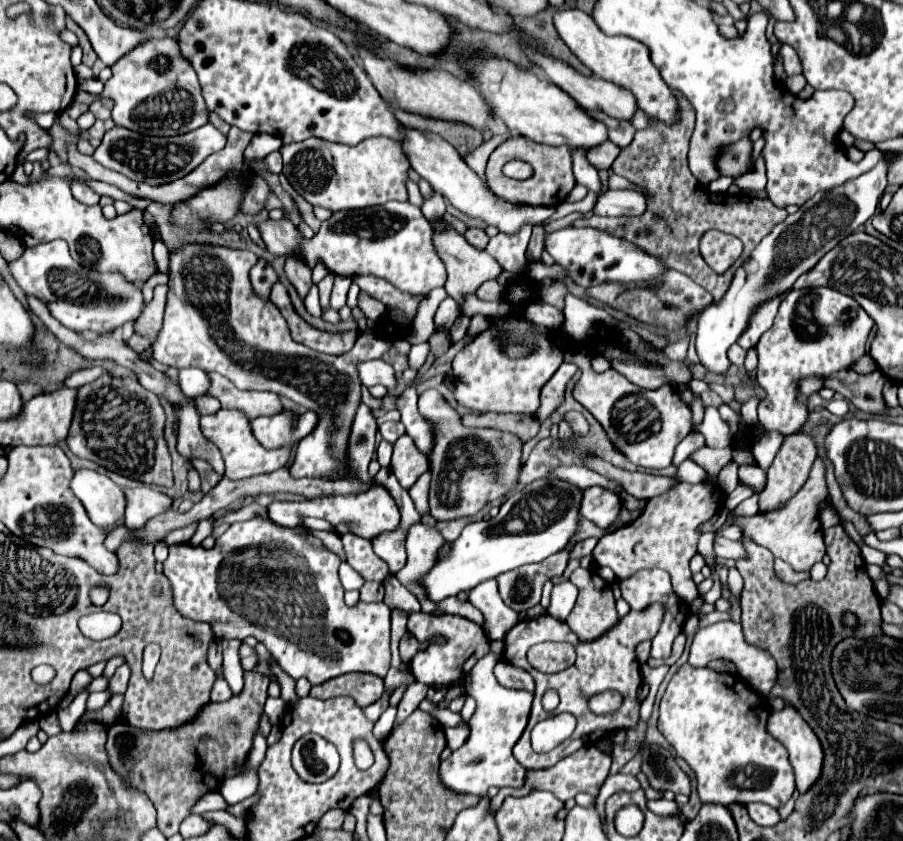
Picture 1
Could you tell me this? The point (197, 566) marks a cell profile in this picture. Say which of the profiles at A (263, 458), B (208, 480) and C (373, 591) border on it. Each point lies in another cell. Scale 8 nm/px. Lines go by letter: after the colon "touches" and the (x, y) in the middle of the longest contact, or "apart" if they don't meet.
A: apart
B: apart
C: touches (371, 602)

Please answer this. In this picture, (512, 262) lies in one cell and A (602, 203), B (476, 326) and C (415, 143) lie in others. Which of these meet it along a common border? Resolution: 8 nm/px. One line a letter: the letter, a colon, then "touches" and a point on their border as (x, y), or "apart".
A: apart
B: apart
C: touches (515, 233)

